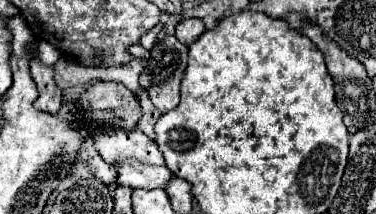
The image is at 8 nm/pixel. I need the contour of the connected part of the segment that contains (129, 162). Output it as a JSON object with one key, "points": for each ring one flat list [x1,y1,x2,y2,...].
{"points":[[102,130,94,132,94,142,98,154,118,170,118,184,130,186,130,188,166,188,168,178,174,174,166,168,162,152,158,150,156,142,150,140,142,130]]}

